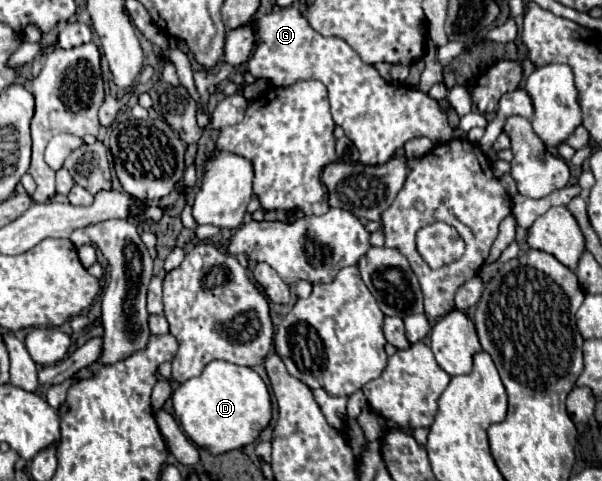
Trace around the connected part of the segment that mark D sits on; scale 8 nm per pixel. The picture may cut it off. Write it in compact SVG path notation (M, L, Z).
M222 360L210 362L200 376L180 384L172 394L172 402L174 416L178 418L184 434L198 448L204 448L210 454L222 454L252 444L260 430L268 426L272 416L270 394L264 380L252 368Z

